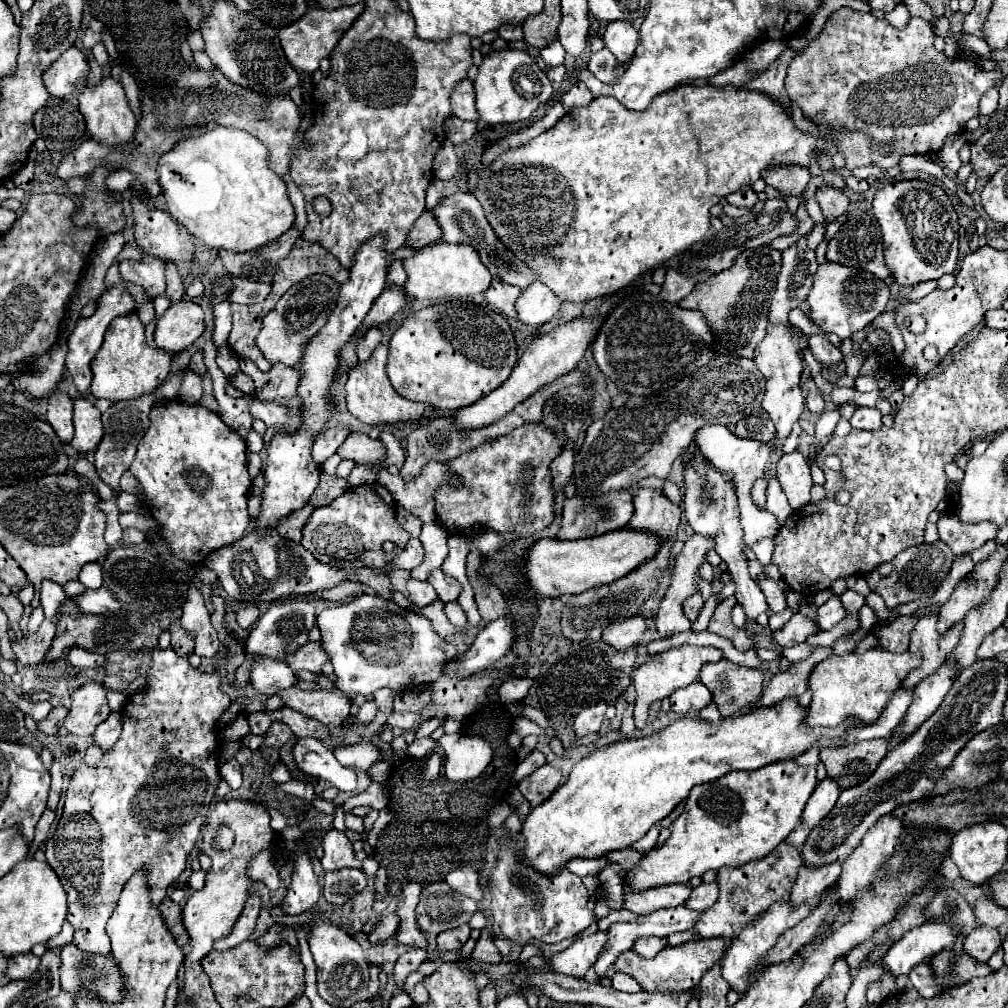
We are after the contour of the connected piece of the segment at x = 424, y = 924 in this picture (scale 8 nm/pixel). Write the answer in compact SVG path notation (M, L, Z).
M434 882L424 888L416 908L416 922L422 932L440 934L466 924L476 912L476 902L452 890L446 882Z

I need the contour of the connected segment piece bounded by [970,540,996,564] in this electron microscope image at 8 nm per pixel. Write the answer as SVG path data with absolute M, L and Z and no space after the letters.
M989 540L981 548L974 550L970 554L972 561L977 564L979 561L986 559L994 550L996 550L996 542L994 540Z

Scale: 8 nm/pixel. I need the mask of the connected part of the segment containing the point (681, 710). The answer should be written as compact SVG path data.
M694 682L682 690L672 692L672 696L670 696L672 712L676 712L680 716L698 714L708 702L712 702L712 696L710 696L710 690L702 682Z

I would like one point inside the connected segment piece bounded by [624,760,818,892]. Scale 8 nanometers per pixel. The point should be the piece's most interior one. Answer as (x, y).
(742, 817)

